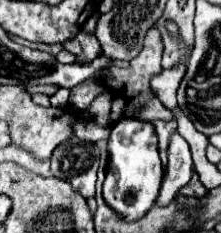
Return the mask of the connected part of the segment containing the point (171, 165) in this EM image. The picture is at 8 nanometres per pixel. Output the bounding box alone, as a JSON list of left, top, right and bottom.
[156,131,194,207]

